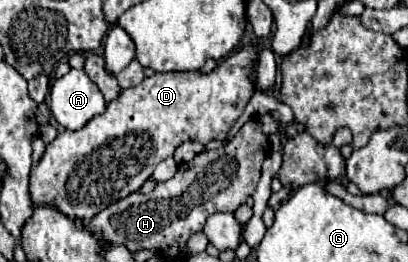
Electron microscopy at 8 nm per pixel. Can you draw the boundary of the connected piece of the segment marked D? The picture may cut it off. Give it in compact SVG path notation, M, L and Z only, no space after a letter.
M241 45L229 57L225 57L213 71L173 71L173 73L155 73L145 77L137 87L121 89L119 97L107 103L105 113L93 117L79 131L63 131L47 145L45 155L31 169L31 199L35 205L55 205L67 217L91 219L95 213L103 211L107 205L135 193L151 177L153 169L167 157L173 157L173 151L187 141L223 141L229 135L229 129L243 115L247 101L255 93L255 83L251 79L257 61L257 47Z

